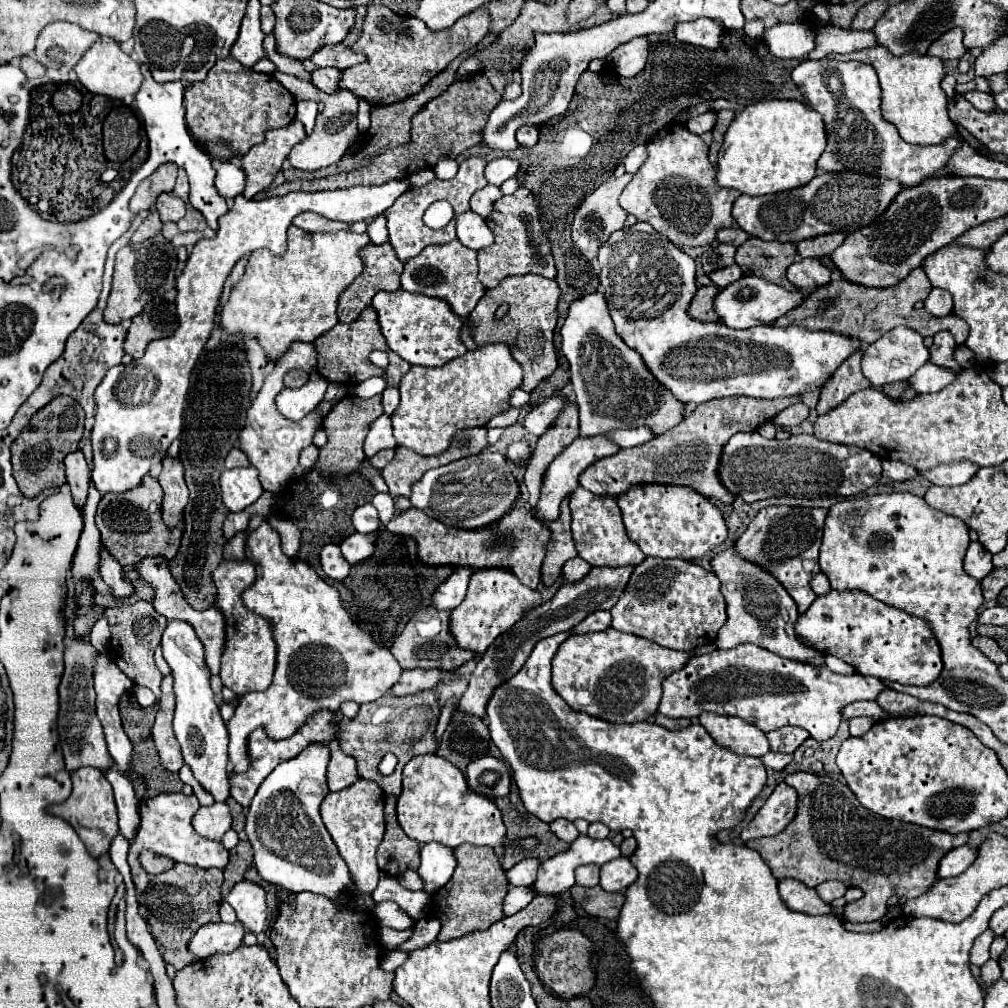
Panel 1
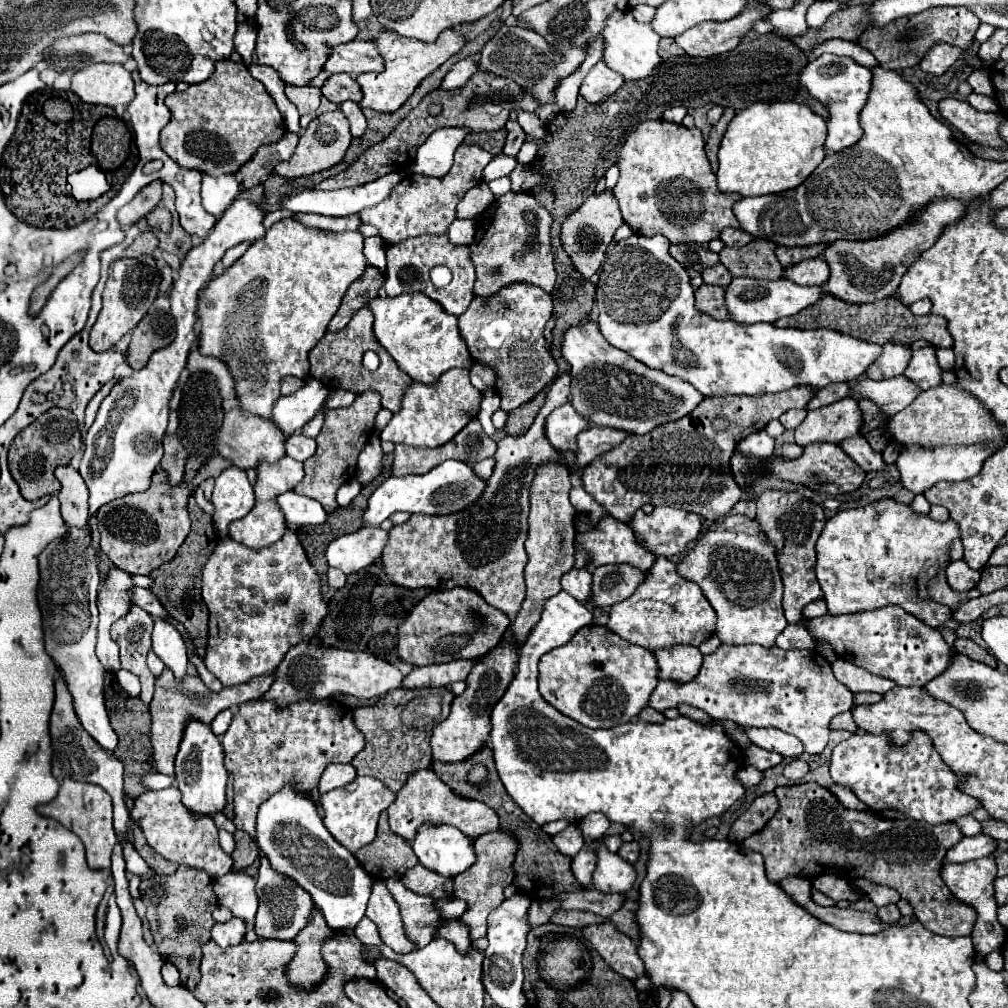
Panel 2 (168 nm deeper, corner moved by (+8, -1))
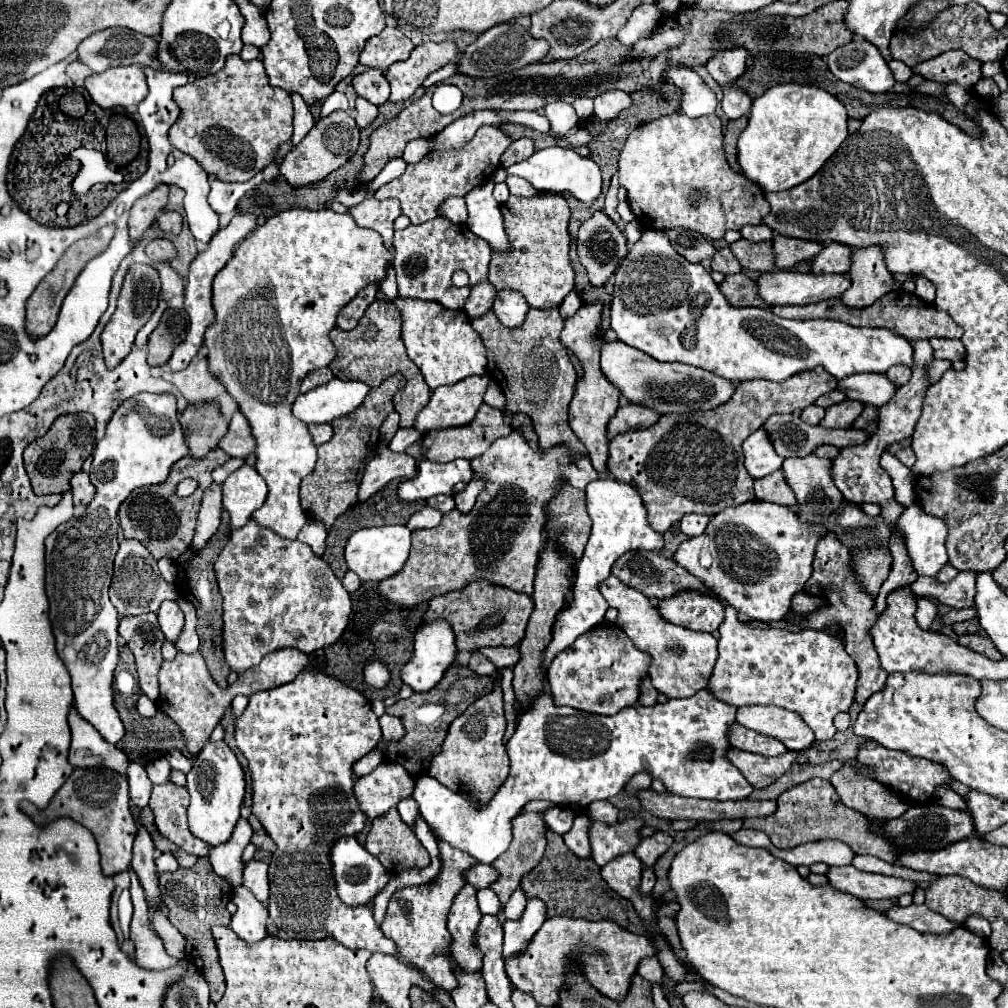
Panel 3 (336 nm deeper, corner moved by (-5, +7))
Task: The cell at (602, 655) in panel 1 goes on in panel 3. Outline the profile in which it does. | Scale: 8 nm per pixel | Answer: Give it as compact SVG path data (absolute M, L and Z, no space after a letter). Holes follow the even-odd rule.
M599 624L553 658L547 668L549 692L557 706L571 706L605 716L617 714L621 708L637 704L639 680L647 674L649 660L651 658L639 652L617 624Z

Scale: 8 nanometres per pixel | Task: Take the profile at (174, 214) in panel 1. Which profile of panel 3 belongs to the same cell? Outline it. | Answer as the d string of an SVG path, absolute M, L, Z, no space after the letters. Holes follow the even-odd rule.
M163 212L157 218L157 224L159 224L159 228L165 234L179 234L181 232L181 224L183 224L183 218L177 212Z

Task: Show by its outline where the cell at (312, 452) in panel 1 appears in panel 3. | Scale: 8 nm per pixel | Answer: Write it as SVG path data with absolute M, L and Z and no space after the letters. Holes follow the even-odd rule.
M311 424L311 426L309 426L309 432L311 432L313 442L315 442L317 446L323 444L323 442L327 442L327 440L331 440L331 436L333 436L331 424Z

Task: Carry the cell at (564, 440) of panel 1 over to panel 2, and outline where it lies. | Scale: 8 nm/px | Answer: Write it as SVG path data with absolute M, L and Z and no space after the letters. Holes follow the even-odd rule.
M558 450L558 460L536 466L536 476L530 486L530 516L528 516L528 538L526 552L528 564L524 570L526 576L526 600L518 618L512 622L514 638L522 644L530 630L538 624L542 608L548 598L562 590L560 578L564 572L574 568L574 506L570 504L570 472L566 464L566 452Z

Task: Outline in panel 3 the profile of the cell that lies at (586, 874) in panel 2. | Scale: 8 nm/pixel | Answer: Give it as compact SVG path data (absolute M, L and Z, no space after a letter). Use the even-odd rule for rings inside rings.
M627 818L623 822L605 824L591 820L589 838L591 838L591 858L597 866L611 862L613 858L633 852L641 842L641 828L645 822L641 818Z

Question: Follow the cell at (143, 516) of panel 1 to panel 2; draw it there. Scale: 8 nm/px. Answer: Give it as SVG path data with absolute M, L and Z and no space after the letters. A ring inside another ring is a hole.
M214 456L206 468L194 478L192 486L180 484L178 488L170 488L166 480L166 472L156 470L150 482L150 488L140 494L128 494L110 504L102 506L96 512L96 526L100 532L100 548L112 560L114 566L132 572L132 574L150 574L160 564L174 558L176 550L182 546L190 532L190 520L186 512L186 500L194 486L198 486L208 476L218 476L222 470L230 468L230 460L222 456Z

